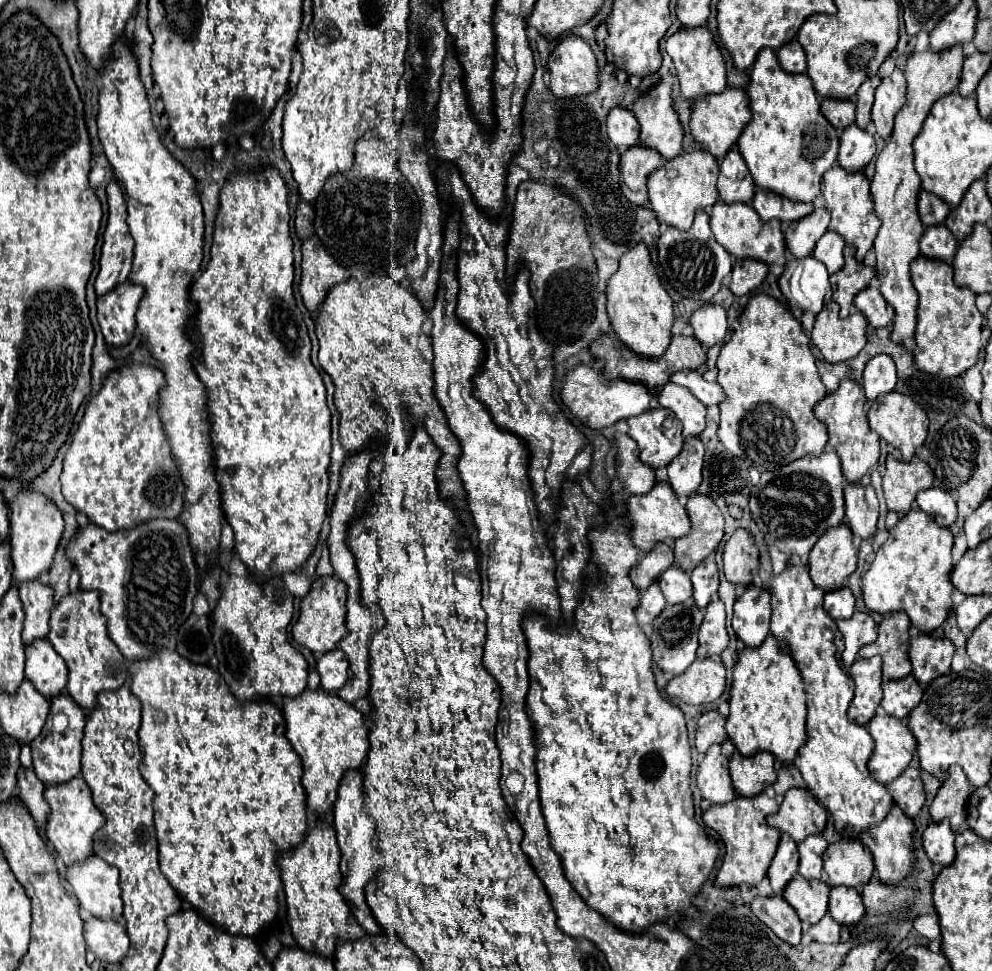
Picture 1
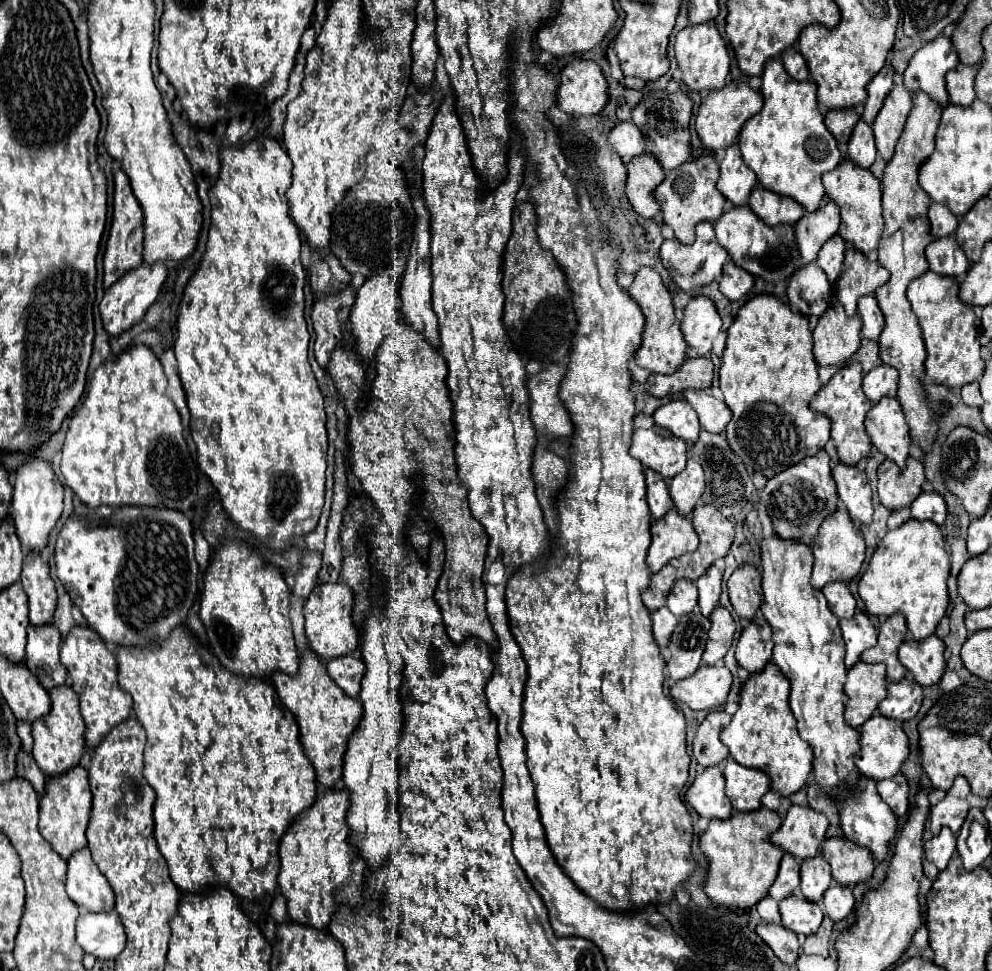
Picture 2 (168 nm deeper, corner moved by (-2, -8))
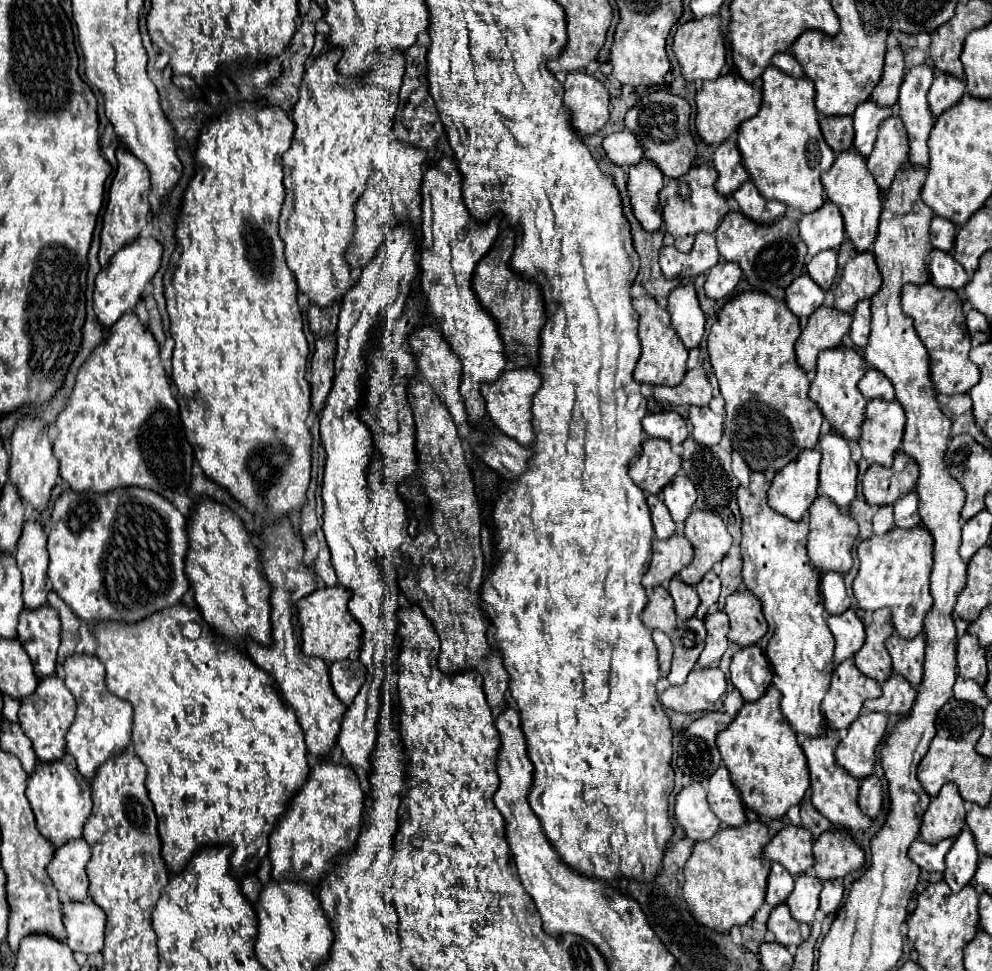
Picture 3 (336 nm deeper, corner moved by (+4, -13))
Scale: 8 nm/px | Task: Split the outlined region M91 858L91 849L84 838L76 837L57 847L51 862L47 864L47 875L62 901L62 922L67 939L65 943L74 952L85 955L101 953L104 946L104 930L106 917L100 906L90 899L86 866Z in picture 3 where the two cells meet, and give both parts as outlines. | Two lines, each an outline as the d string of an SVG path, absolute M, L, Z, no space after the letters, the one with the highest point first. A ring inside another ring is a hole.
M76 837L57 847L46 871L60 901L90 899L86 873L90 858L90 846L82 837Z
M93 900L62 902L62 922L67 936L64 942L71 950L85 955L101 953L106 917Z

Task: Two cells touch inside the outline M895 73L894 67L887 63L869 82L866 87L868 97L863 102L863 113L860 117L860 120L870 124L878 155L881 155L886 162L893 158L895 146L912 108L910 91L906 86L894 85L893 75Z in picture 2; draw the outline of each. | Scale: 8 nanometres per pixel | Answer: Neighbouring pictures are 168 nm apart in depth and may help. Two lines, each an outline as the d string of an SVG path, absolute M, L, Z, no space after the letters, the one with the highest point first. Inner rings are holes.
M887 63L881 71L873 77L872 81L869 82L866 87L868 97L865 102L863 102L863 113L860 120L868 124L872 124L873 121L875 121L881 106L883 106L883 101L894 87L893 75L895 73L894 67Z
M894 85L883 101L883 106L881 106L875 121L870 124L878 155L881 155L886 162L893 158L895 146L905 122L907 122L911 108L910 91L906 86Z

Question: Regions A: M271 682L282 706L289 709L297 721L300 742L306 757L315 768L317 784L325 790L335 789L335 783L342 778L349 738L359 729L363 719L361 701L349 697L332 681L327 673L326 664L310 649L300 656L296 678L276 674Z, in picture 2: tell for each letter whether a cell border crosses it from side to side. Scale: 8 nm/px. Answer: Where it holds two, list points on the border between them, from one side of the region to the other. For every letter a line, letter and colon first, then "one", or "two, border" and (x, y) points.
A: one

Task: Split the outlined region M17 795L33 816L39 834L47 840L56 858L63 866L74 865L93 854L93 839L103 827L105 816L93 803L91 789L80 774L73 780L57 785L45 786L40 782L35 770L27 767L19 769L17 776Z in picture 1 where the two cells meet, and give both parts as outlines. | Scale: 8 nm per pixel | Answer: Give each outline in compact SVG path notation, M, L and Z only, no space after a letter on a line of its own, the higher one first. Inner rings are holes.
M21 766L17 776L17 786L16 793L20 801L26 804L27 810L33 816L33 820L35 820L39 829L39 834L45 839L44 825L50 810L44 796L45 784L40 782L33 768Z
M78 774L73 780L46 786L44 796L50 807L44 825L45 839L54 850L59 863L63 866L74 865L94 855L94 836L99 833L106 821L103 813L93 803L91 789L83 776Z

